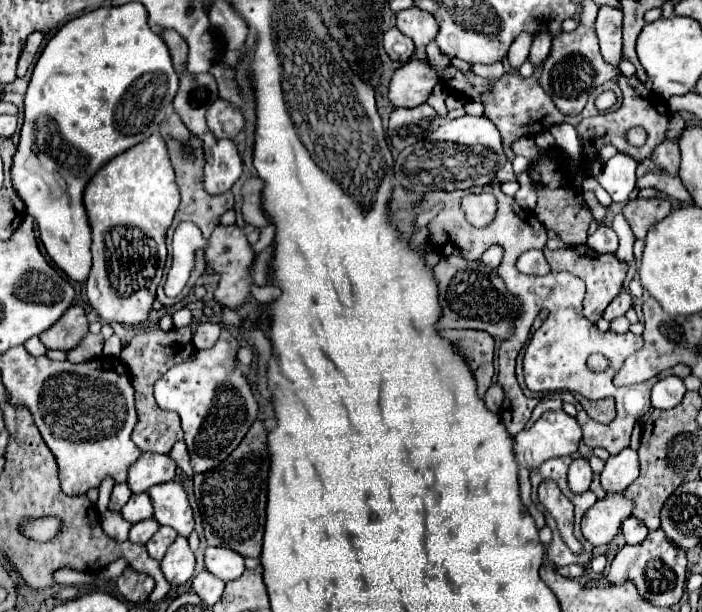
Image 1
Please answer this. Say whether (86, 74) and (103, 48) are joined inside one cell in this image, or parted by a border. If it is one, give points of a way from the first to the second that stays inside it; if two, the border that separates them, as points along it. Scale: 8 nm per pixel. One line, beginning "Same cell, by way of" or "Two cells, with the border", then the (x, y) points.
Same cell, by way of (94, 62)

